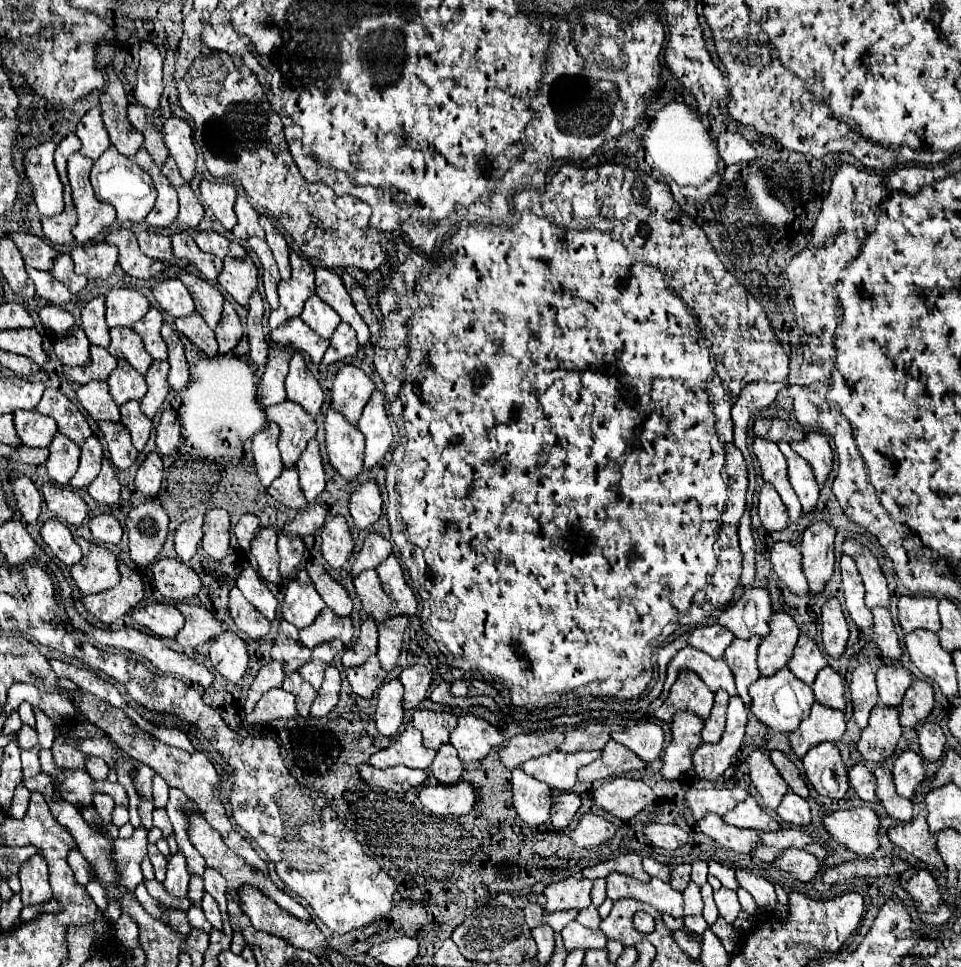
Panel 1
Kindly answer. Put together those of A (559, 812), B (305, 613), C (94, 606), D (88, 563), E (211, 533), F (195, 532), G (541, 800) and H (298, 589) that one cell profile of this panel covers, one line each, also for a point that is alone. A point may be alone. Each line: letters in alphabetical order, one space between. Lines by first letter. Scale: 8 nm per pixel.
A
B H
C
D
E
F
G

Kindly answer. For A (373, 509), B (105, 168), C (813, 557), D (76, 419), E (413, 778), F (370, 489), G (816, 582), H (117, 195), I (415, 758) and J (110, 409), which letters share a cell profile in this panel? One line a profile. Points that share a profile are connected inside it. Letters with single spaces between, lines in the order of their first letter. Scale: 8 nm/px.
A F
B H
C G
D
E
I
J

